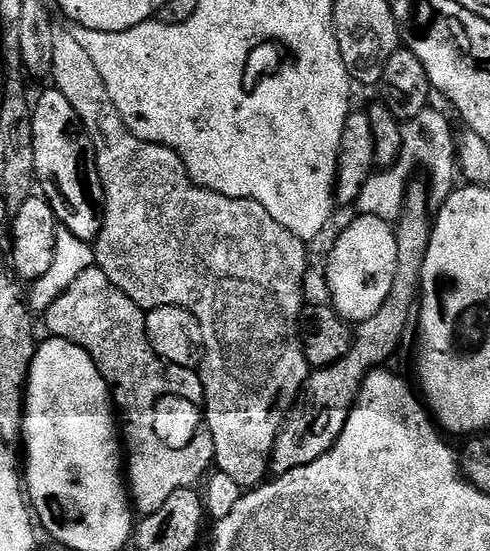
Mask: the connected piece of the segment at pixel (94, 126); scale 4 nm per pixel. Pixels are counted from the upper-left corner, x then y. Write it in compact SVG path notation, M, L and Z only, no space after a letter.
M58 30L55 34L55 61L51 72L52 79L52 86L55 90L63 93L63 97L67 97L67 101L71 101L71 109L75 109L75 113L79 113L79 121L83 121L85 132L91 137L93 148L97 154L97 168L105 190L105 218L101 220L101 231L95 240L96 266L103 273L107 273L109 280L119 289L123 289L123 293L127 293L127 297L131 297L131 301L135 301L135 305L139 305L143 309L182 307L190 311L199 321L205 342L205 353L201 357L199 368L201 384L205 390L203 421L211 429L215 467L216 470L227 473L227 477L239 481L242 489L252 489L270 474L269 458L273 455L275 441L279 437L286 419L289 418L290 409L297 402L297 395L301 392L301 387L311 374L311 368L301 344L301 312L306 306L301 290L303 289L305 270L311 265L306 252L306 240L295 237L295 233L283 229L283 225L279 225L279 221L275 221L275 217L271 217L271 213L267 213L267 209L263 209L263 205L259 205L255 201L232 199L206 187L199 187L187 173L181 158L170 147L164 147L158 143L148 143L135 137L131 133L131 129L127 129L123 117L115 109L111 97L103 85L103 77L99 77L99 69L95 69L95 61L91 61L91 56L79 46L79 41L75 41L72 30Z

